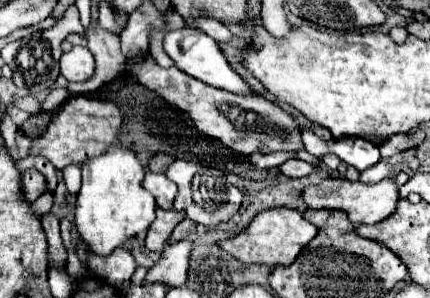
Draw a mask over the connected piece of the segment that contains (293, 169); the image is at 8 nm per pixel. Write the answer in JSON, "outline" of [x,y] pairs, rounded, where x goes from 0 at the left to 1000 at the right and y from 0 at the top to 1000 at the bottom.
{"outline":[[[679,530],[651,557],[651,577],[674,597],[702,597],[712,584],[726,584],[730,570],[735,570],[735,557],[707,544],[707,537],[693,537],[693,530]]]}

